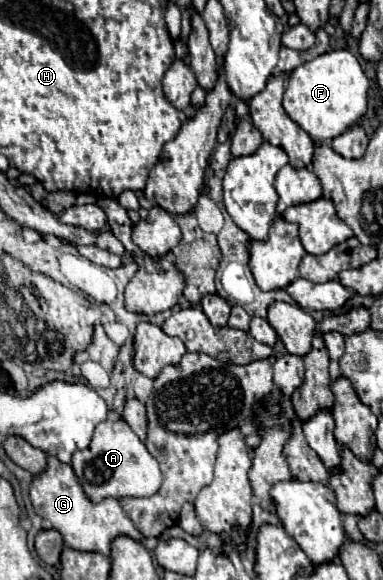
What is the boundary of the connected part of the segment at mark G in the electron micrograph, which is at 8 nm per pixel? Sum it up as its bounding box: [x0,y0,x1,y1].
[30,456,158,558]

